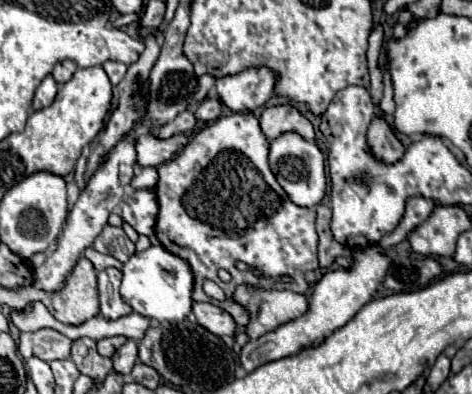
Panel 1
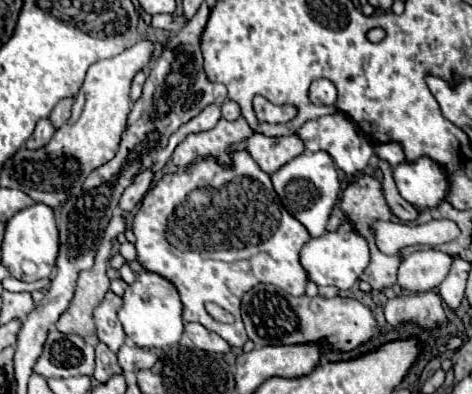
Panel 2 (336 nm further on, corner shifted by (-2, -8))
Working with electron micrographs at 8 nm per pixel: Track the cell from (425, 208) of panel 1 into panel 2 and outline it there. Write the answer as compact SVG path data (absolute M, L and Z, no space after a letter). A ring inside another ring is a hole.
M381 158L377 160L377 164L379 164L379 168L383 170L383 176L385 176L383 178L383 192L385 192L389 208L393 210L393 214L399 220L403 220L403 222L415 222L417 216L419 216L419 210L399 196L395 180L393 180L393 166L387 160L381 160Z

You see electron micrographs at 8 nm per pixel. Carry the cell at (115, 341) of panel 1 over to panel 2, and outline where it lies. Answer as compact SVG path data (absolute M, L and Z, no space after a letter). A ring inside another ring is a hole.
M125 342L121 346L121 350L117 352L117 360L119 360L119 366L123 368L123 372L137 372L143 368L151 368L157 360L157 354L153 354L147 348L139 348L137 344Z

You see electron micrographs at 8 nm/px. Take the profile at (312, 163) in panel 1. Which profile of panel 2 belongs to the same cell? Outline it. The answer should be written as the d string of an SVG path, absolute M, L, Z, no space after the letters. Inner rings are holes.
M303 152L301 156L289 160L285 166L273 172L271 180L277 196L281 198L289 214L295 216L309 230L313 238L321 236L325 232L327 218L337 202L337 194L341 188L337 178L337 168L331 156L327 156L327 152Z

